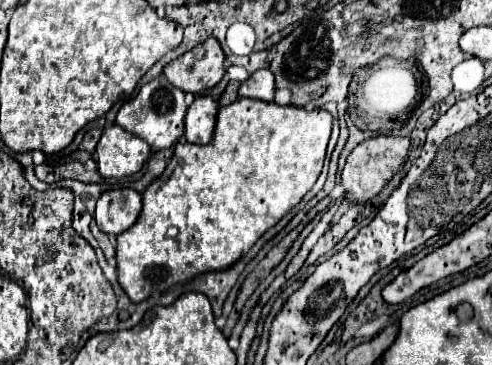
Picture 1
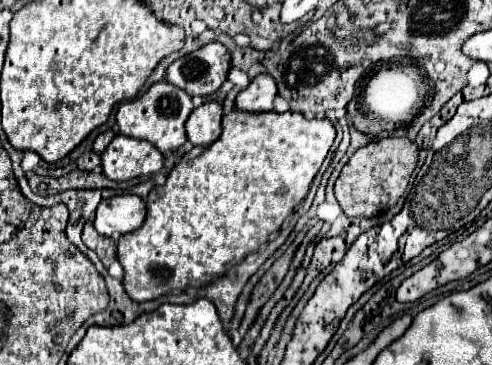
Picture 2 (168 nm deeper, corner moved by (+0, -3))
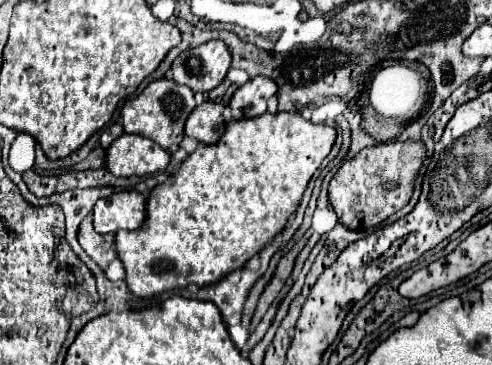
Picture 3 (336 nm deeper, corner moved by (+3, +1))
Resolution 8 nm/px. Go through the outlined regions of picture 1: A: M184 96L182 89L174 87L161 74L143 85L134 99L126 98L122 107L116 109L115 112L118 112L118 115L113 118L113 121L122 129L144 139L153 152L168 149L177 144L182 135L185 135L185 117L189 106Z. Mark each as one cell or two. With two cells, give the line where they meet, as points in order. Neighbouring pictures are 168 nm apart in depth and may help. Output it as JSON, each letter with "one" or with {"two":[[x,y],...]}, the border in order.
{"A":"one"}

